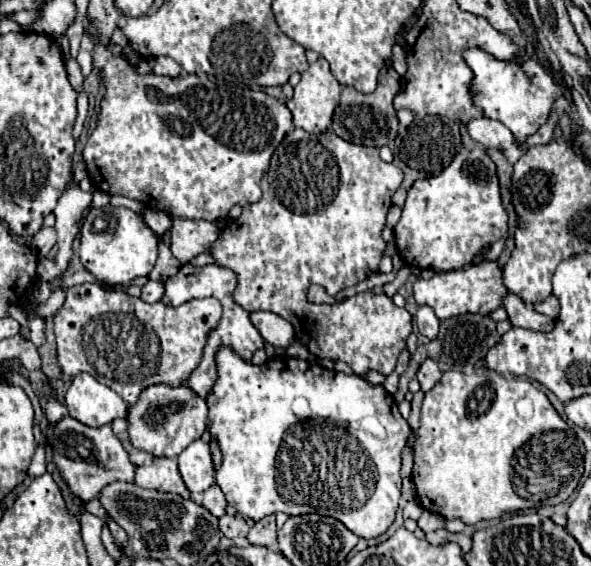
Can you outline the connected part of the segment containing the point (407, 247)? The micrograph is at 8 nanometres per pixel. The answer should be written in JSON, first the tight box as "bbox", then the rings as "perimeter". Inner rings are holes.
{"bbox":[394,146,508,272],"perimeter":[[[480,146],[474,150],[462,148],[438,176],[416,180],[408,190],[402,216],[394,226],[400,258],[408,266],[436,272],[460,270],[472,264],[482,250],[506,238],[506,234],[508,214],[500,202],[496,166]]]}

